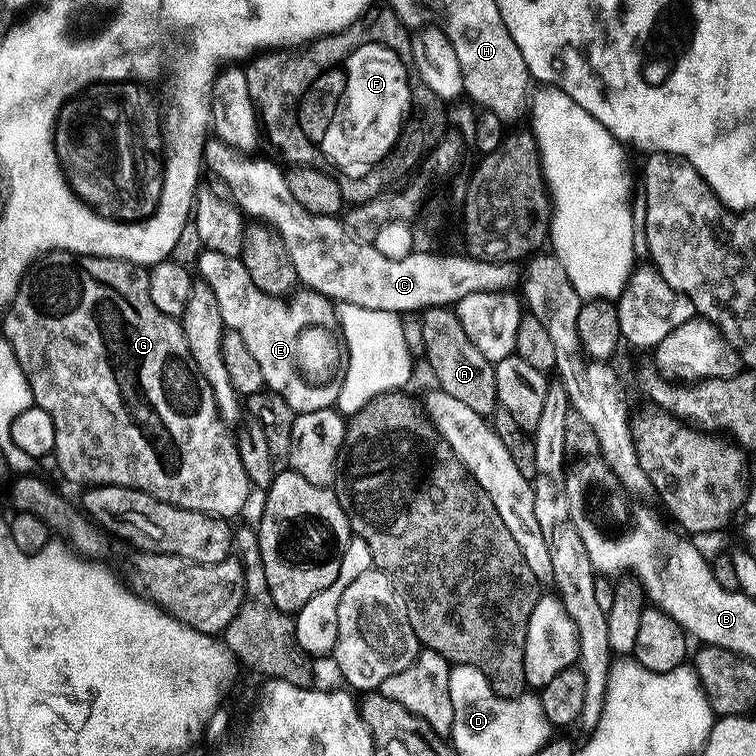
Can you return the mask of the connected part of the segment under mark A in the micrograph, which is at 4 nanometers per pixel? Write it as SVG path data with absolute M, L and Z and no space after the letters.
M451 307L426 308L422 312L422 345L428 355L428 364L436 375L439 391L459 398L465 406L470 406L474 414L485 418L497 411L496 369L493 361L487 360L468 338Z

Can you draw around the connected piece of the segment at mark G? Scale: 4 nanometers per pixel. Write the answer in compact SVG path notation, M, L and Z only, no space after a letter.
M49 252L37 259L20 279L16 297L8 305L4 316L4 336L8 339L11 355L20 363L20 369L26 374L26 382L32 391L35 407L46 410L54 422L54 461L60 472L72 484L83 486L122 486L150 494L175 508L185 508L195 512L205 512L211 516L233 518L244 508L248 500L250 485L248 475L238 458L238 450L229 425L220 419L216 409L216 399L198 370L190 350L186 346L184 330L179 319L162 314L154 302L150 302L148 277L145 269L129 260L115 260L109 256L82 256L75 252Z

